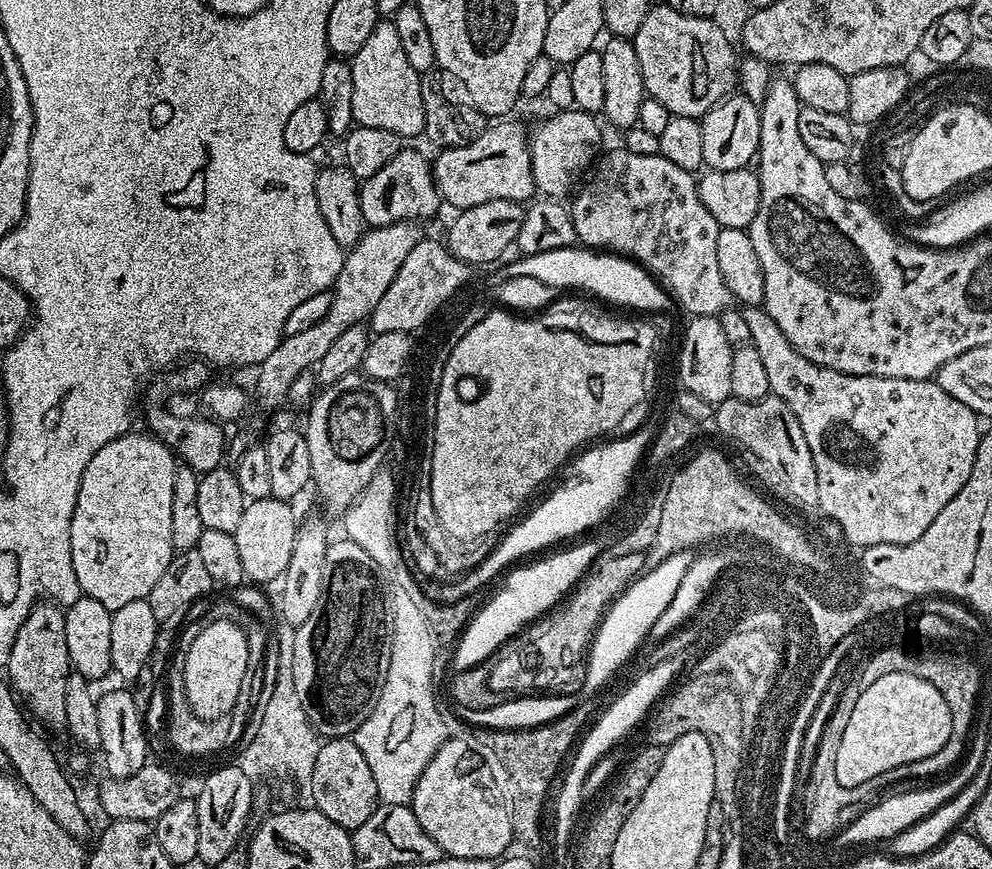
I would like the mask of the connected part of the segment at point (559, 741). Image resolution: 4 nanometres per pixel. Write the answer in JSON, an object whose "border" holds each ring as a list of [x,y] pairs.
{"border":[[[580,706],[537,728],[477,727],[473,731],[476,733],[470,736],[476,755],[496,783],[496,792],[504,788],[503,796],[508,796],[508,804],[512,804],[512,835],[519,843],[521,840],[524,844],[532,844],[539,838],[544,803],[547,800],[549,803],[554,781],[561,775],[562,765],[569,759],[574,745],[589,724],[590,716],[588,720],[587,710]]]}

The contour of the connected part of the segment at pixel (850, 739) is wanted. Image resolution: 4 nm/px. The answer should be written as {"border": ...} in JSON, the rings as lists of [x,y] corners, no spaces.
{"border":[[[891,672],[882,674],[878,682],[870,682],[866,690],[854,702],[854,714],[850,714],[850,723],[842,733],[842,742],[838,742],[838,758],[834,766],[834,774],[838,774],[838,782],[845,788],[871,785],[878,774],[886,774],[898,766],[906,766],[918,759],[930,758],[930,754],[937,754],[950,736],[952,708],[942,698],[935,686],[917,676],[914,672]]]}

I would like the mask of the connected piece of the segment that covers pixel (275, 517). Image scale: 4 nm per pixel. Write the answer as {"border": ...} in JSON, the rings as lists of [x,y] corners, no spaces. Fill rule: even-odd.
{"border":[[[271,495],[245,503],[238,530],[232,533],[232,537],[238,542],[238,559],[242,561],[245,577],[257,586],[266,585],[290,566],[298,531],[296,512],[292,507],[289,501],[275,500]]]}

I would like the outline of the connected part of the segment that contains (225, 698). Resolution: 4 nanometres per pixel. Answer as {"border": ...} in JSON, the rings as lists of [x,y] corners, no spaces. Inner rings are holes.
{"border":[[[232,618],[211,623],[191,643],[186,654],[186,698],[198,718],[214,720],[233,715],[242,678],[246,673],[247,646],[250,643],[250,637],[236,624],[237,621]]]}

